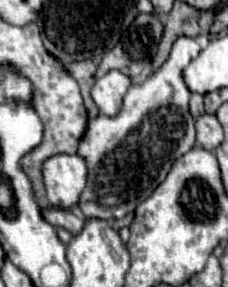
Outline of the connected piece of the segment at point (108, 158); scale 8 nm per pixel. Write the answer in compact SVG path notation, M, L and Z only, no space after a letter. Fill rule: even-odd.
M179 37L173 43L169 59L143 83L133 83L129 87L123 99L123 109L117 117L99 115L88 122L79 143L79 155L87 159L89 167L87 187L79 201L85 217L95 215L101 219L121 219L129 211L135 211L135 207L143 203L165 179L175 159L195 145L195 119L189 113L191 91L183 81L183 69L205 47L206 42L201 40L200 37ZM107 197L115 197L117 203L113 207L103 205L103 199Z

